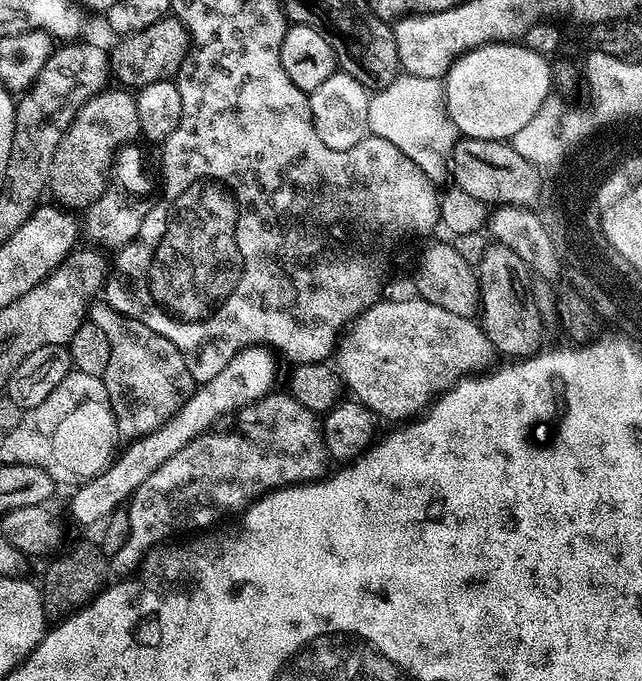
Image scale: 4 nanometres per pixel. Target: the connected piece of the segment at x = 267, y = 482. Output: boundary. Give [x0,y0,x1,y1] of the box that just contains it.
[110,394,330,574]

